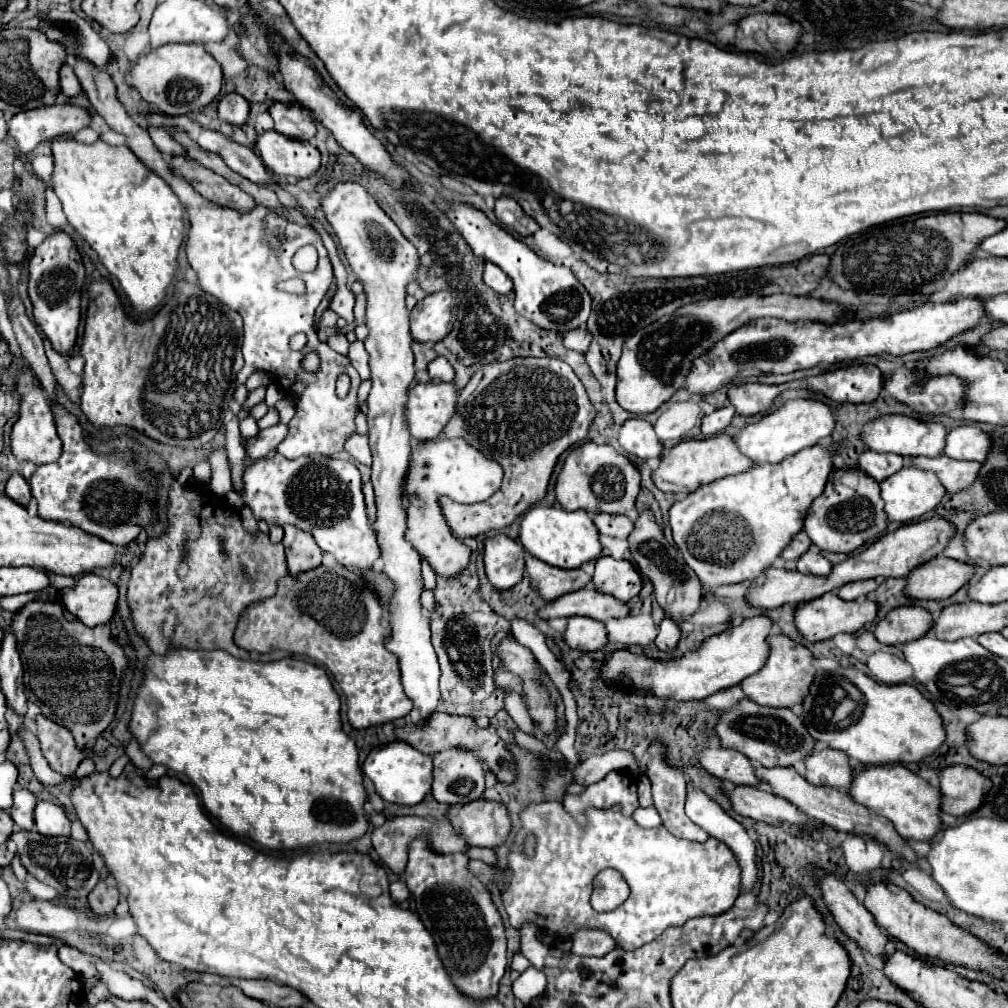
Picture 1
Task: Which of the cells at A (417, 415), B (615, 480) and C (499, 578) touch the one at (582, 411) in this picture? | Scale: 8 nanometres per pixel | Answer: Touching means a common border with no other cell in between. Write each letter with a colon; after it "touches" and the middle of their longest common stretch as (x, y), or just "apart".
A: touches (455, 413)
B: touches (579, 444)
C: touches (490, 533)

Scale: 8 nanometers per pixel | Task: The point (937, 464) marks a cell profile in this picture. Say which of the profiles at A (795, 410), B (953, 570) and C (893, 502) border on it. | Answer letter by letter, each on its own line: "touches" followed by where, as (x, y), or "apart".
A: apart
B: apart
C: touches (933, 473)

